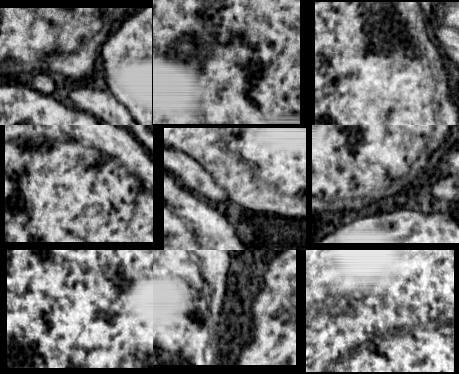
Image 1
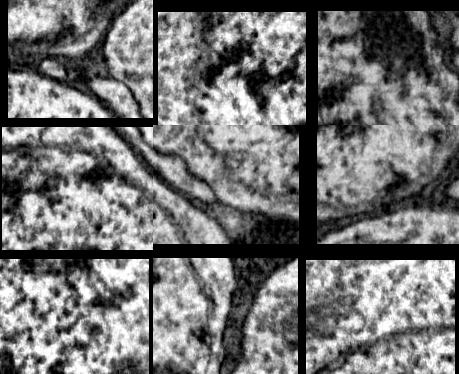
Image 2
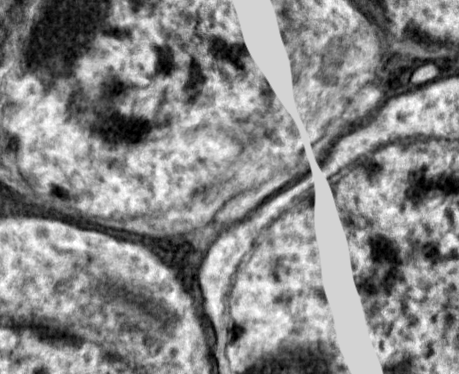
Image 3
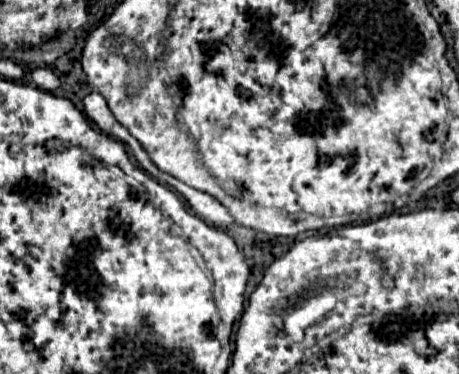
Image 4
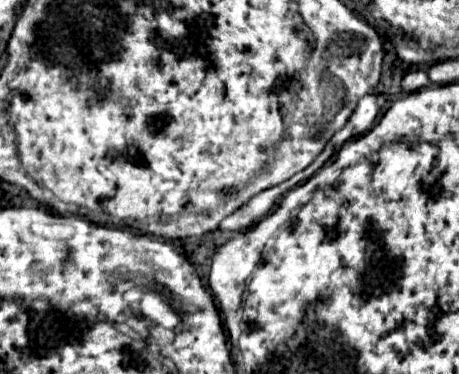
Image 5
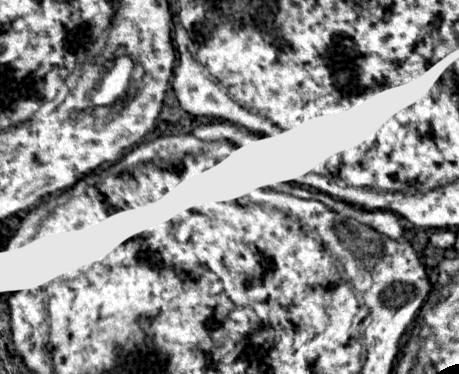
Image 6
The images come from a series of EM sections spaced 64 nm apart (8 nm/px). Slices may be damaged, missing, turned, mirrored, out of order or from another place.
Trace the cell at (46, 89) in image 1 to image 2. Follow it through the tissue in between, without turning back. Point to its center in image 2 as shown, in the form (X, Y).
(51, 69)

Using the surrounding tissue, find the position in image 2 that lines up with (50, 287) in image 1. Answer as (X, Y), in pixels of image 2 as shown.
(39, 302)

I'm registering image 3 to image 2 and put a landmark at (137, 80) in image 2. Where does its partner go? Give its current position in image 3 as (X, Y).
(338, 84)

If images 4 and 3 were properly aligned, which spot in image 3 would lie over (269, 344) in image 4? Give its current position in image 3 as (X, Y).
(178, 348)

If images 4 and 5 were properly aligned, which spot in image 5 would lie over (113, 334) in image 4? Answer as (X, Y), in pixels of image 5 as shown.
(345, 334)

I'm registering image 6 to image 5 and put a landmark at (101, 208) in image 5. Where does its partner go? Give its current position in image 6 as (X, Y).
(93, 192)

